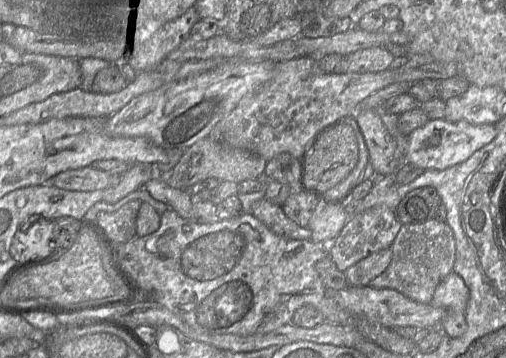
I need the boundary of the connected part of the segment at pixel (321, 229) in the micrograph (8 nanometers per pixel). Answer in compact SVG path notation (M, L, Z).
M319 200L308 228L312 232L311 241L329 244L340 233L350 217L347 205L335 205Z

